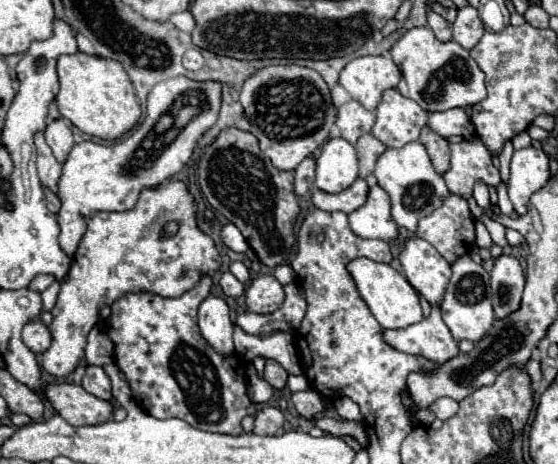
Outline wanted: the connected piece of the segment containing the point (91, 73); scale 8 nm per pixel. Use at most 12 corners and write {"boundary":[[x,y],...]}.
{"boundary":[[58,58],[58,110],[116,140],[138,124],[132,80],[116,60]]}

